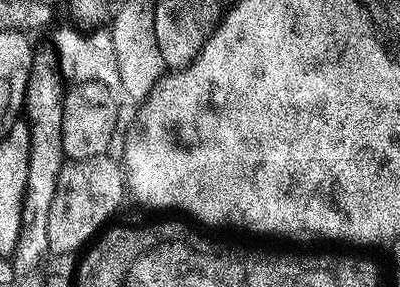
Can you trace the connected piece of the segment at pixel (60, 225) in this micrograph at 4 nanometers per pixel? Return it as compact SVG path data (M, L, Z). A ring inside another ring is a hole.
M108 154L68 160L63 169L59 169L55 198L51 201L51 217L47 217L49 255L80 252L110 222L108 219L120 209L124 199L127 199L125 172L118 160L109 158Z

